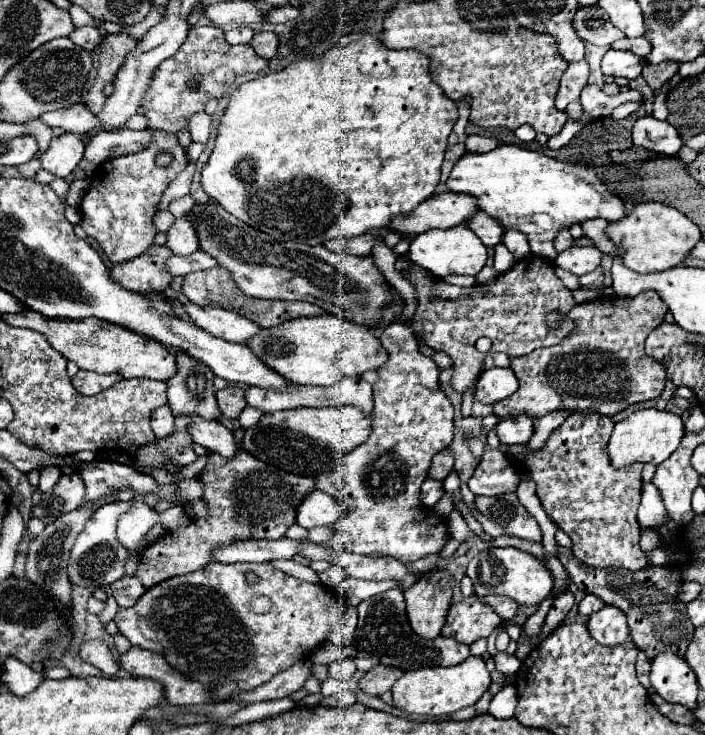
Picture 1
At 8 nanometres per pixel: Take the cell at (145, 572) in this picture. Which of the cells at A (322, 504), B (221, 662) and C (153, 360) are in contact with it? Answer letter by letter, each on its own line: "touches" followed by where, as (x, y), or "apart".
A: touches (301, 502)
B: touches (163, 580)
C: apart

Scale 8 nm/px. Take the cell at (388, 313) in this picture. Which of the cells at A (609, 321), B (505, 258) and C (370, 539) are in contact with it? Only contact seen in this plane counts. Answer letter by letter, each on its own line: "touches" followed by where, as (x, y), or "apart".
A: touches (569, 330)
B: touches (508, 268)
C: touches (406, 326)

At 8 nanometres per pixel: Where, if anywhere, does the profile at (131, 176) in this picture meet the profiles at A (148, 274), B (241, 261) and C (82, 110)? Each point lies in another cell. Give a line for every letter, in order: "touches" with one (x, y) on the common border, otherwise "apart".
A: touches (134, 257)
B: apart
C: apart

